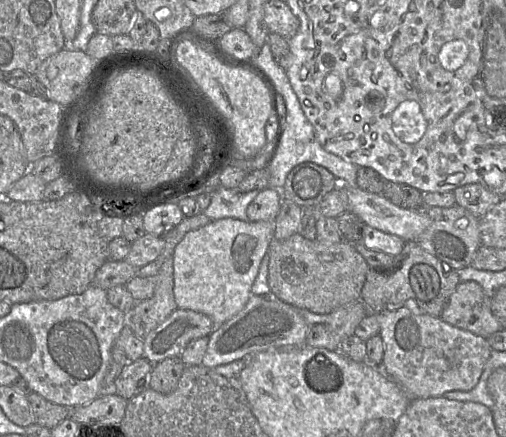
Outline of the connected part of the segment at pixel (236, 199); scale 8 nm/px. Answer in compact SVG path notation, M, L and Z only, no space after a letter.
M221 186L211 194L209 206L201 213L211 220L235 218L249 221L246 210L259 191L239 192L237 188L227 189Z

